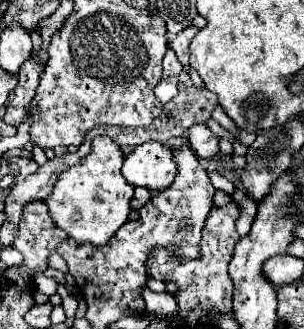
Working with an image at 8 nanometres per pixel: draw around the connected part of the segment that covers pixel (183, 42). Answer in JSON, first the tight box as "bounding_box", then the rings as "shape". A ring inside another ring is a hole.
{"bounding_box":[170,26,198,72],"shape":[[[190,26],[190,28],[182,30],[182,32],[178,32],[178,34],[174,36],[174,40],[170,42],[170,48],[176,52],[176,56],[178,56],[178,60],[182,62],[182,66],[184,66],[186,72],[190,70],[190,62],[188,62],[190,52],[188,52],[188,46],[190,46],[190,42],[192,42],[192,38],[194,38],[196,34],[198,34],[198,28]]]}

